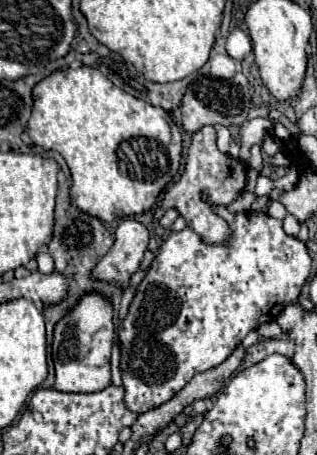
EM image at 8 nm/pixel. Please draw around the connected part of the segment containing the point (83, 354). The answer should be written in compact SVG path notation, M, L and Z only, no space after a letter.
M99 291L81 295L77 305L55 325L51 359L55 363L55 389L65 393L95 393L111 383L109 357L115 337L113 305Z

